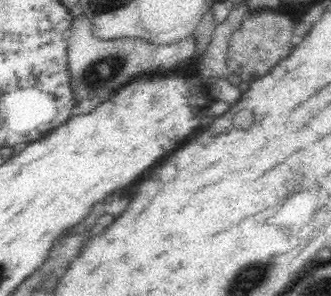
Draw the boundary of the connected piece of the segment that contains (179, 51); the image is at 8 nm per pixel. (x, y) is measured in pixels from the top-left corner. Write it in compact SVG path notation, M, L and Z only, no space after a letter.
M88 17L74 19L68 40L68 65L69 74L72 74L69 80L70 86L72 86L73 98L76 98L76 101L74 101L75 107L70 117L94 111L102 101L110 98L110 94L114 94L115 90L124 86L126 82L130 82L131 79L138 78L139 75L186 66L186 60L191 58L195 50L195 44L190 35L174 43L150 42L146 37L107 41L94 35Z

